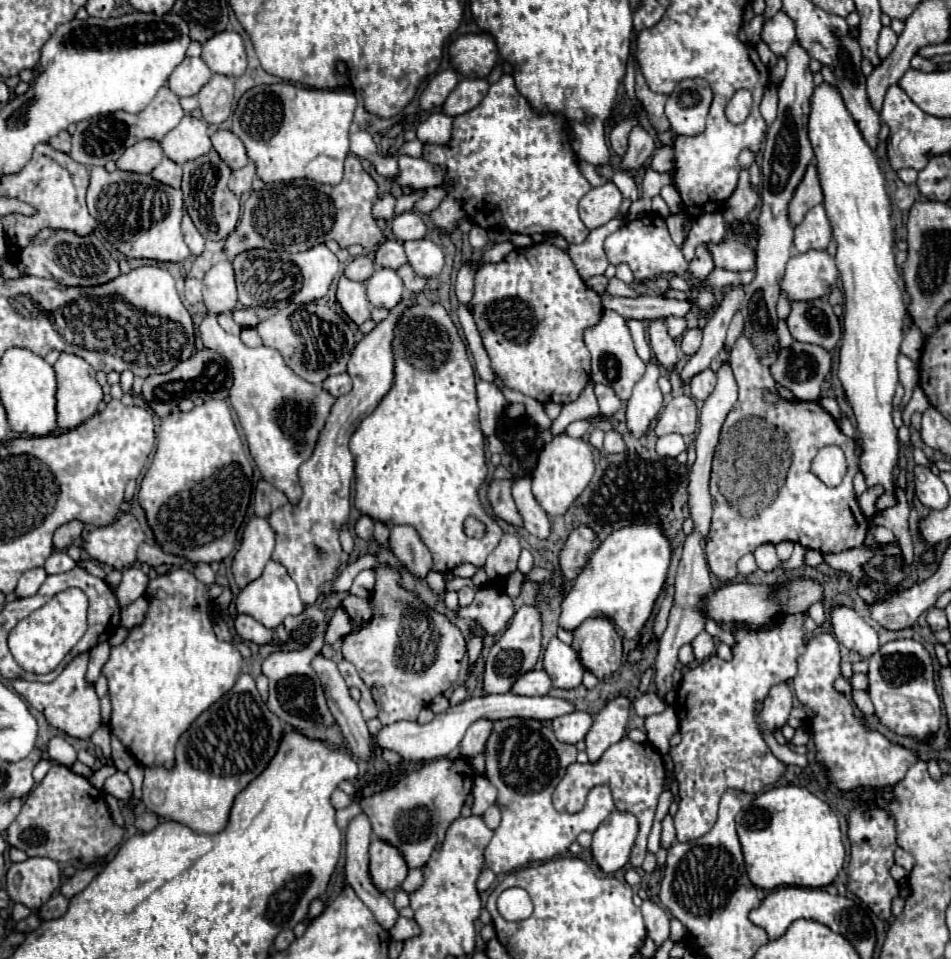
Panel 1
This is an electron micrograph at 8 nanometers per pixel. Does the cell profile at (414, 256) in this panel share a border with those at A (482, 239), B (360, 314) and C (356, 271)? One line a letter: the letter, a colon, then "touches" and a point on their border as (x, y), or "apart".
A: apart
B: apart
C: apart

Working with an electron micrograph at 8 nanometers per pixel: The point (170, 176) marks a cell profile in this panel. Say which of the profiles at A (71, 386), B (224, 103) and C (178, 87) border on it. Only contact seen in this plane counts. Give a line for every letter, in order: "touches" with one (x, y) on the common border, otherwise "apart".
A: apart
B: apart
C: apart

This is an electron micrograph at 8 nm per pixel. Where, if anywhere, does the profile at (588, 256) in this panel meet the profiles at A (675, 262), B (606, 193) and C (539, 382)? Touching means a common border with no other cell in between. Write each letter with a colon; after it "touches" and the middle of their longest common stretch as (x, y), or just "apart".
A: touches (605, 239)
B: touches (604, 223)
C: touches (575, 266)

